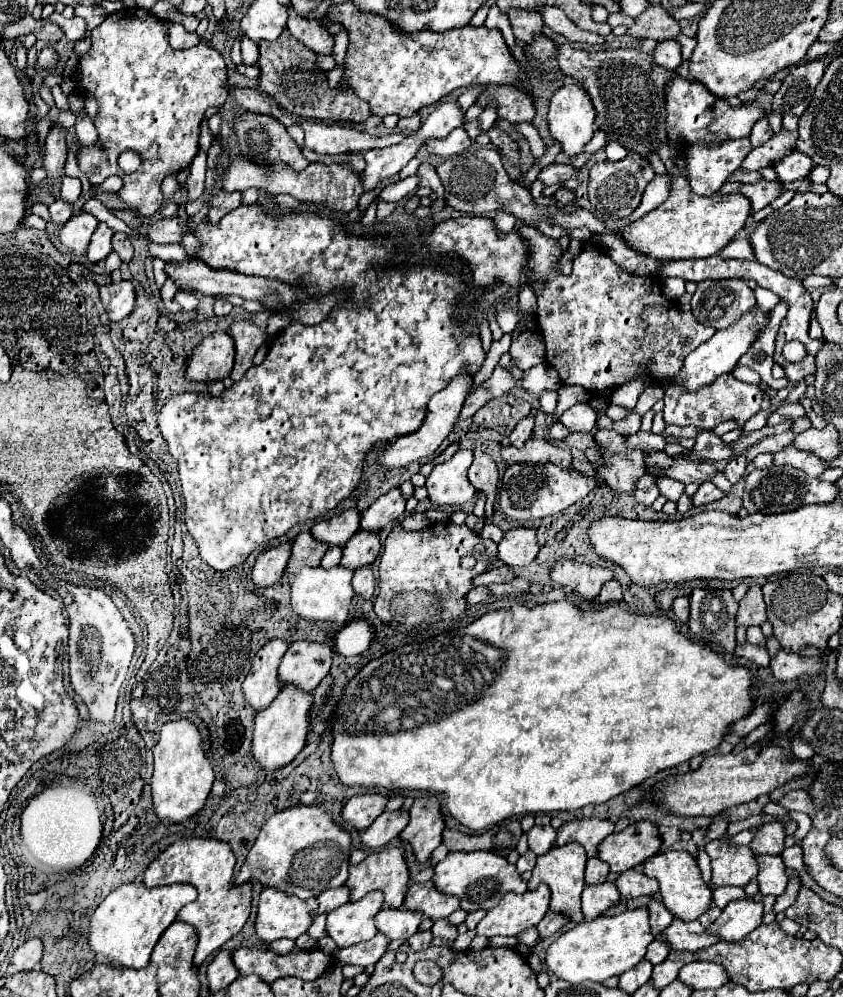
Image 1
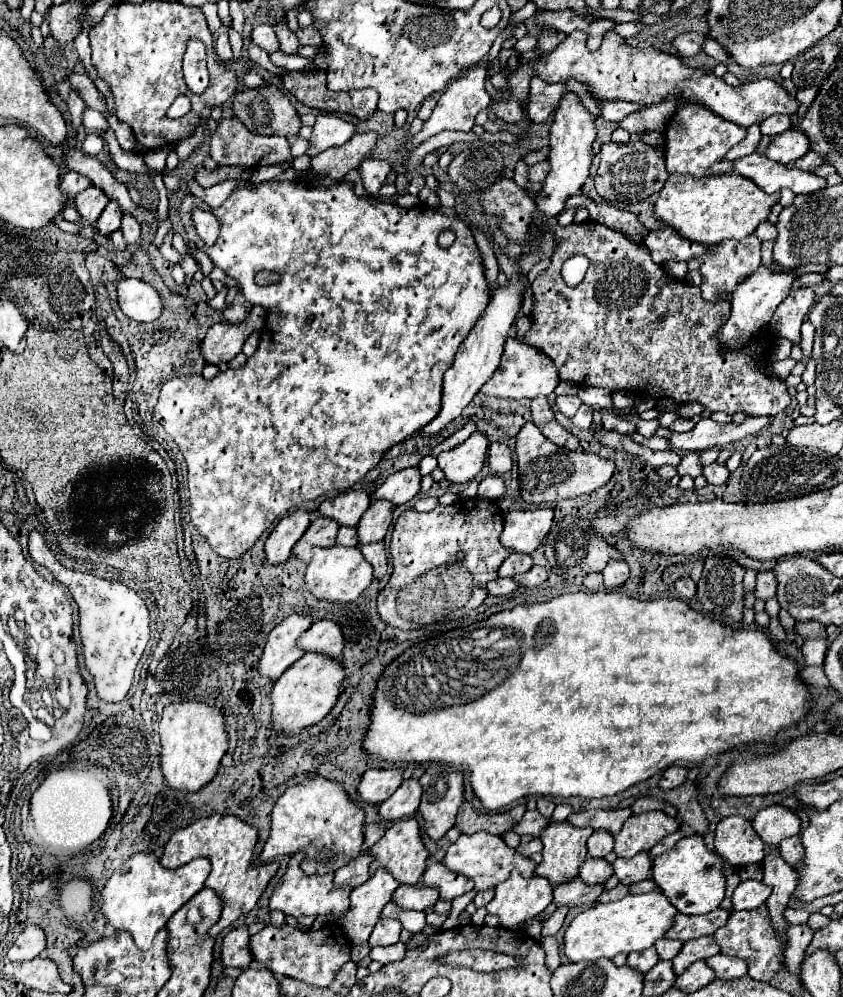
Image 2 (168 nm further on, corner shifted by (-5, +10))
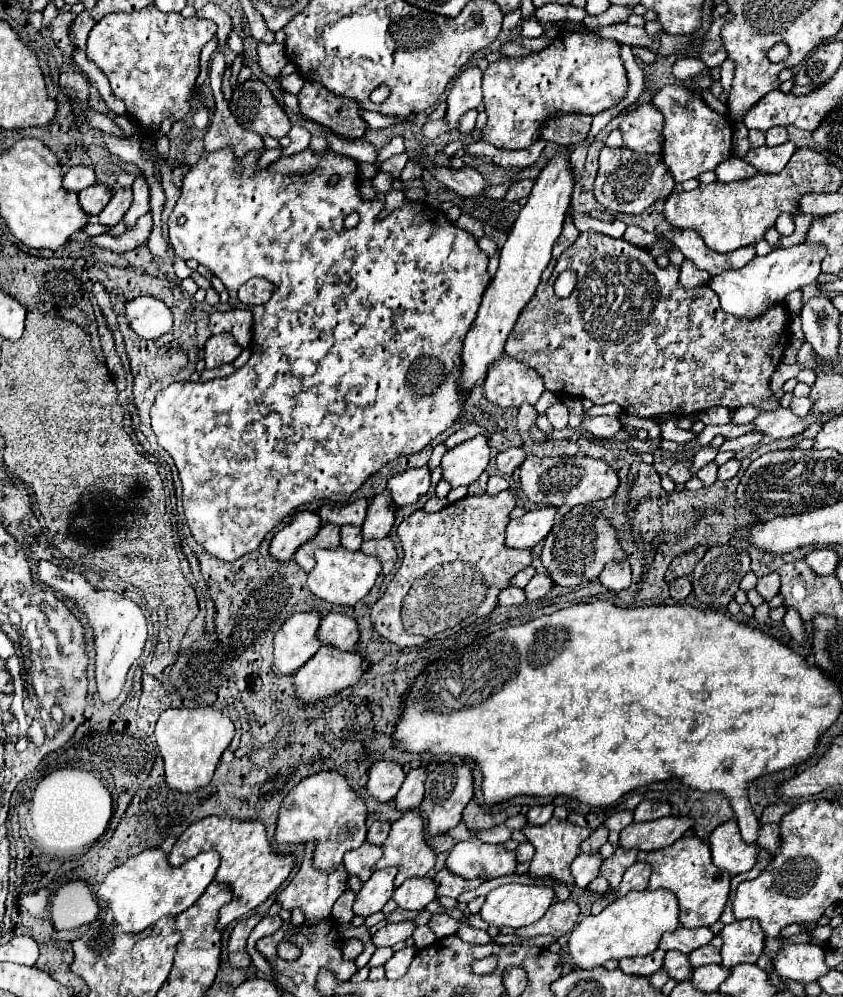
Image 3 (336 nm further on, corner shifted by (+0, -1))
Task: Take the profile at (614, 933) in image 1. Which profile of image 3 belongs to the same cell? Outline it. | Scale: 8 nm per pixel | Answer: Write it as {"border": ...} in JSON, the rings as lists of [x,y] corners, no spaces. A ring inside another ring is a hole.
{"border":[[[643,890],[627,892],[623,898],[611,902],[601,914],[587,916],[569,936],[569,952],[577,968],[595,968],[603,962],[625,956],[647,956],[657,946],[665,932],[679,928],[679,904],[671,890]]]}

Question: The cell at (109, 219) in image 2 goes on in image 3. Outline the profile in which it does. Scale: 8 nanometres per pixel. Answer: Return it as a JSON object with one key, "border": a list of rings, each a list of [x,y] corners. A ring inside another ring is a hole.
{"border":[[[117,186],[115,194],[109,200],[109,204],[101,210],[101,214],[97,218],[105,226],[115,226],[117,222],[123,220],[125,212],[129,210],[129,206],[131,206],[131,188]]]}

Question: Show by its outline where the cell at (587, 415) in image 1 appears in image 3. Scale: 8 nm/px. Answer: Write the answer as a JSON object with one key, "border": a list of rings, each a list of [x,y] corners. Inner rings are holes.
{"border":[[[557,402],[557,404],[553,404],[551,408],[545,410],[545,416],[549,418],[549,422],[553,424],[555,430],[563,430],[567,426],[567,414],[569,414],[569,410],[561,402]]]}

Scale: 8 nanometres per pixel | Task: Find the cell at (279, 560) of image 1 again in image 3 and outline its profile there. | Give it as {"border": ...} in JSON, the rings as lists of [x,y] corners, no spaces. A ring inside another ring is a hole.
{"border":[[[309,510],[297,512],[293,522],[283,526],[271,540],[271,546],[269,546],[271,556],[277,560],[291,560],[295,550],[307,540],[315,538],[319,528],[321,528],[321,520],[317,512],[309,512]]]}

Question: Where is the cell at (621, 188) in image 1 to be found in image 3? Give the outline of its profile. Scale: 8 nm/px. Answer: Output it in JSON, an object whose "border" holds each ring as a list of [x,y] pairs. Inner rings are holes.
{"border":[[[601,148],[599,172],[595,180],[595,198],[611,214],[641,214],[655,200],[667,198],[675,188],[675,180],[667,170],[661,154],[637,154],[627,148]]]}

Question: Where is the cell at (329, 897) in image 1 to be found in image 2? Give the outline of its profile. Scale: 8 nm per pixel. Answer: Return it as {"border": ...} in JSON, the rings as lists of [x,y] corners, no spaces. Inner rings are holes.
{"border":[[[360,853],[356,859],[352,859],[348,865],[340,867],[334,873],[334,885],[336,887],[350,887],[356,889],[358,885],[368,881],[368,867],[370,867],[372,857],[368,853]]]}

